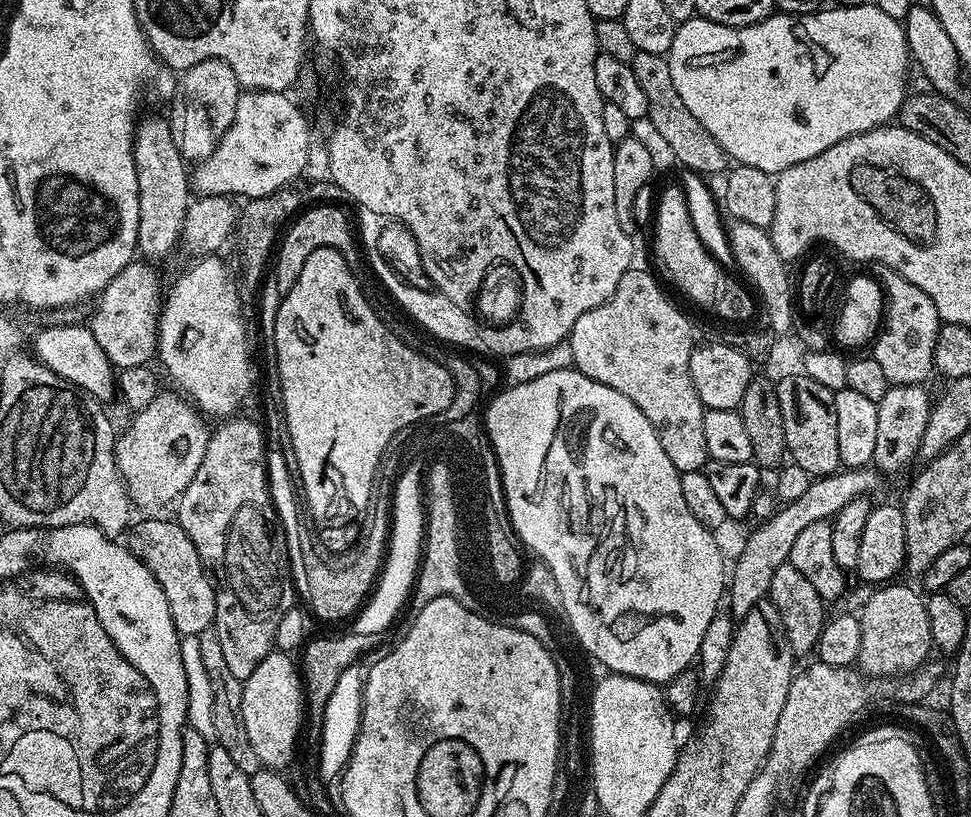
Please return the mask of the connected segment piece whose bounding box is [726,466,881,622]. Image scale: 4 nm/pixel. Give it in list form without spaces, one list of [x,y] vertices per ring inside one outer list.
[[[865,466],[862,468],[844,468],[843,470],[831,475],[822,476],[813,479],[809,483],[806,494],[802,494],[802,498],[794,498],[787,501],[781,510],[773,511],[772,515],[767,517],[754,532],[748,536],[748,541],[744,544],[744,549],[736,556],[736,561],[730,564],[730,579],[726,584],[726,604],[730,609],[731,615],[737,621],[744,621],[746,614],[750,614],[750,610],[754,610],[754,606],[759,600],[765,599],[770,590],[770,580],[777,573],[778,566],[788,563],[788,555],[790,554],[790,546],[794,546],[798,534],[802,534],[802,530],[806,530],[806,526],[811,526],[813,522],[819,520],[831,521],[838,510],[842,510],[842,506],[846,506],[846,502],[856,500],[859,496],[868,496],[879,486],[881,477],[878,475],[875,467]]]

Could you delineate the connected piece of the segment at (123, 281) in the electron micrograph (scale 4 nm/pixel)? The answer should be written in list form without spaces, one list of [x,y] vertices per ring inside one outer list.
[[[148,262],[127,264],[104,287],[104,291],[99,293],[95,301],[97,304],[92,312],[90,327],[113,369],[142,366],[151,361],[151,356],[153,359],[157,355],[156,331],[160,325],[162,288],[156,285],[152,268],[153,265]]]

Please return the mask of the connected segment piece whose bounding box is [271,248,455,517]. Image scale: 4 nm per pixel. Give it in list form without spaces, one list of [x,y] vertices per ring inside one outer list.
[[[333,248],[314,250],[314,254],[310,254],[310,258],[306,258],[306,262],[302,266],[302,274],[298,274],[298,282],[294,282],[291,290],[285,292],[281,299],[271,343],[276,346],[274,369],[280,376],[281,402],[283,404],[282,424],[291,444],[291,455],[294,457],[295,468],[300,471],[300,481],[304,487],[302,496],[310,498],[324,512],[333,512],[340,517],[349,510],[363,507],[364,496],[374,486],[374,473],[377,471],[374,466],[375,459],[378,458],[381,449],[386,446],[392,431],[398,431],[427,416],[438,414],[450,406],[450,402],[455,396],[454,381],[440,362],[404,345],[398,337],[390,334],[382,321],[378,320],[378,316],[366,304],[366,298],[363,297],[359,283],[350,274],[350,269],[342,258],[342,254]]]

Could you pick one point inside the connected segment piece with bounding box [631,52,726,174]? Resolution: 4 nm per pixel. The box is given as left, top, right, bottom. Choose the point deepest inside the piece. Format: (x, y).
(694, 149)

